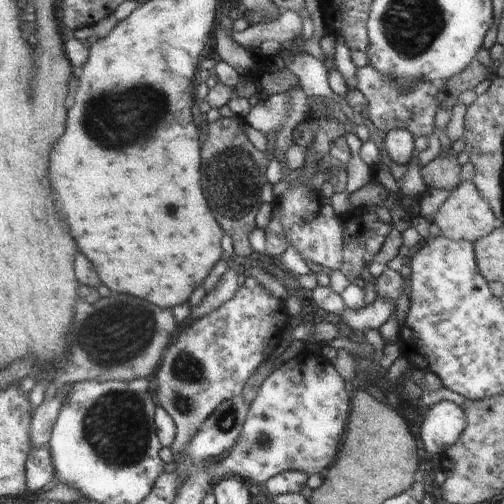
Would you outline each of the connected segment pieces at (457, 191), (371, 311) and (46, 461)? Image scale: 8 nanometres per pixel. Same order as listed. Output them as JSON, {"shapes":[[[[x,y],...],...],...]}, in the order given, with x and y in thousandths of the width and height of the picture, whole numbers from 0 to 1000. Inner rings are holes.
{"shapes":[[[[917,359],[895,377],[893,389],[869,413],[859,431],[859,442],[871,452],[871,460],[903,478],[948,478],[972,466],[980,456],[986,433],[958,387],[937,359]]],[[[746,589],[732,609],[714,609],[704,617],[685,609],[681,619],[688,623],[681,627],[681,637],[702,655],[746,655],[782,623],[784,605],[784,599],[776,601]]],[[[97,883],[83,889],[69,889],[60,897],[54,913],[54,946],[58,972],[79,976],[107,952],[109,925],[103,895]]]]}

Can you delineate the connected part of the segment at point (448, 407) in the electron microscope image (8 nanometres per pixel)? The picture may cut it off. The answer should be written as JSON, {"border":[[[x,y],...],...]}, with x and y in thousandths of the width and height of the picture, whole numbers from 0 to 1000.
{"border":[[[873,796],[845,810],[833,873],[851,905],[873,903],[905,879],[927,847],[927,821],[897,796]]]}

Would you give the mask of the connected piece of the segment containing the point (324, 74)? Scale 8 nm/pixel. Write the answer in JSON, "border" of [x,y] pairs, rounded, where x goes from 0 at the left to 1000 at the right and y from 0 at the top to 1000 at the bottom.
{"border":[[[609,103],[583,109],[571,139],[595,159],[599,181],[611,194],[619,190],[659,192],[663,183],[653,169],[653,141],[641,123]]]}

